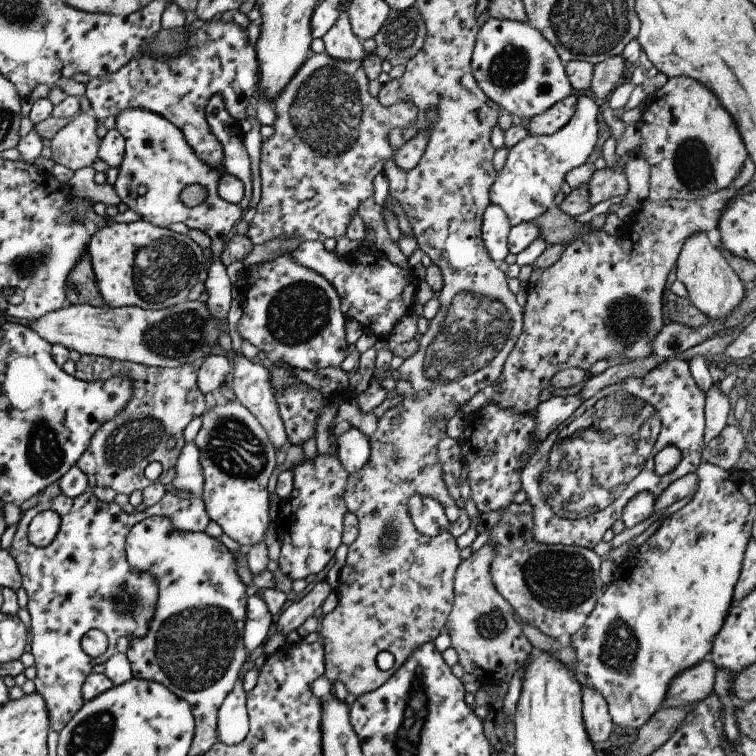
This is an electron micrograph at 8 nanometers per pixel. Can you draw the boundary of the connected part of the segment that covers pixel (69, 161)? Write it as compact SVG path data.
M79 111L75 120L69 120L50 138L50 159L54 164L77 171L91 167L98 158L100 138L95 132L97 119L93 114Z

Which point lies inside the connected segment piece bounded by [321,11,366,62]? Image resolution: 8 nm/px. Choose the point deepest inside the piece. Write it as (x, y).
(340, 43)

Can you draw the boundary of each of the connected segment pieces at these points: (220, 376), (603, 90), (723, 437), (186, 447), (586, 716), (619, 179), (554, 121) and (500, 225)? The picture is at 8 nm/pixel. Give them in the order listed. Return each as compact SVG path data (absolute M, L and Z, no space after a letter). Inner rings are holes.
M207 355L198 363L197 388L202 395L217 390L230 373L230 360L226 355Z
M615 55L595 63L592 67L590 90L596 98L607 99L616 88L615 83L621 78L623 72L623 61L621 55Z
M725 425L723 430L705 445L700 461L708 462L724 471L733 471L741 450L745 448L743 438L735 426Z
M184 442L175 461L175 476L171 486L176 491L183 490L191 496L199 494L203 486L202 468L199 462L199 451L194 442Z
M589 686L580 689L580 698L582 720L591 744L605 742L611 731L616 730L611 722L605 698Z
M618 165L614 169L605 167L594 171L587 183L589 206L613 196L623 196L627 191L627 184L624 169Z
M566 96L563 100L558 100L555 104L552 104L551 108L547 108L545 112L530 118L525 126L527 134L543 136L557 132L573 116L576 100L575 96Z
M487 204L482 214L480 234L485 252L493 262L501 262L508 254L506 238L510 227L501 207L497 204Z

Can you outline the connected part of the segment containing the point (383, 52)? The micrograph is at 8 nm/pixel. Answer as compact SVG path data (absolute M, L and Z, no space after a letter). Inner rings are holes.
M415 6L402 11L389 11L375 36L374 54L395 66L407 61L419 52L425 40L425 26Z

